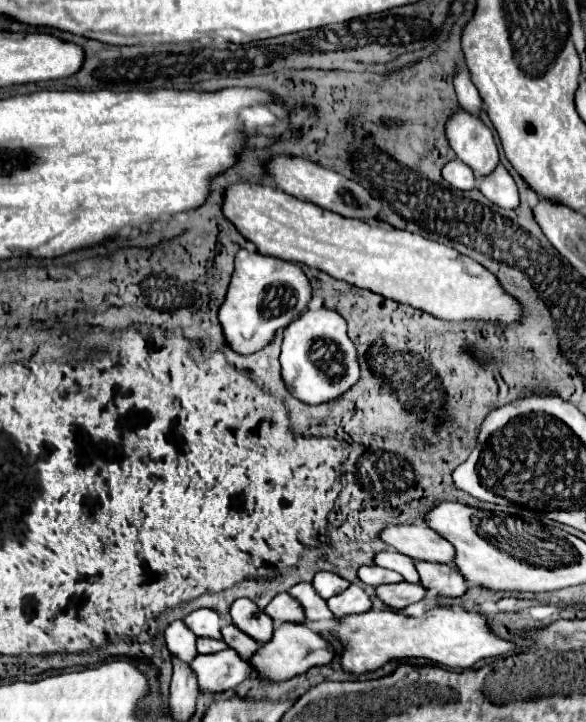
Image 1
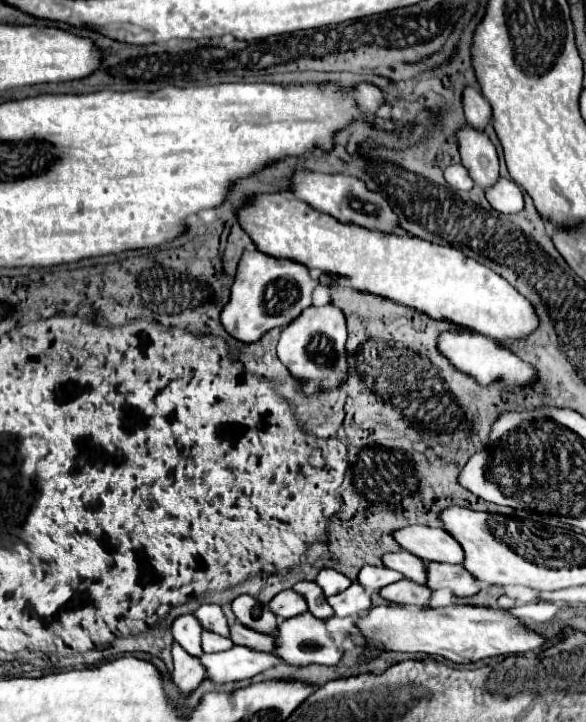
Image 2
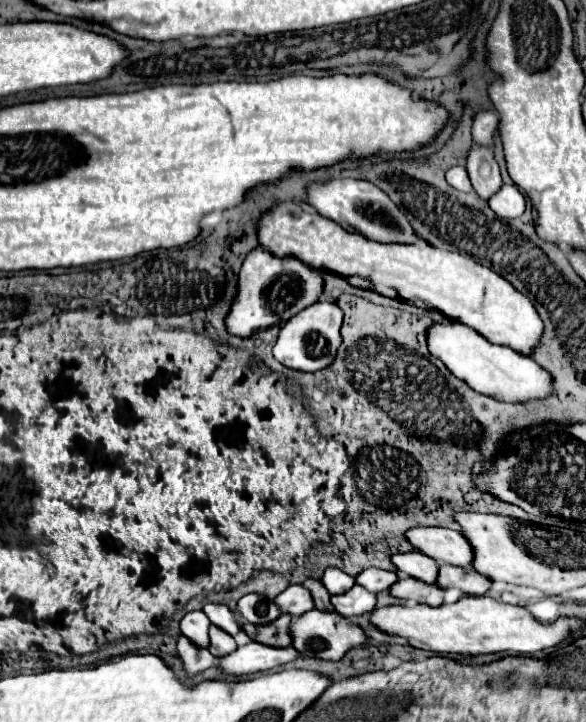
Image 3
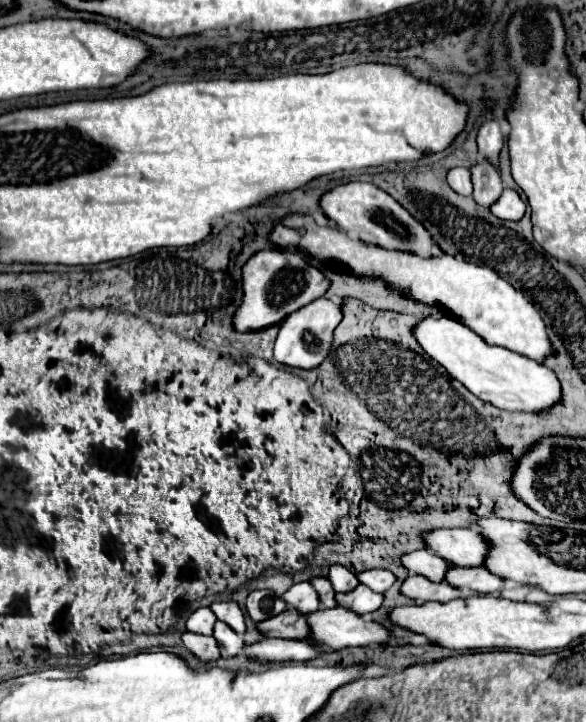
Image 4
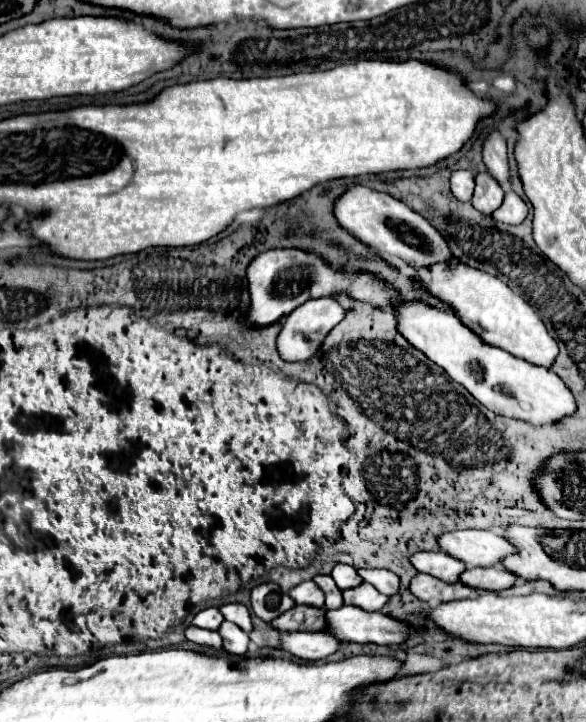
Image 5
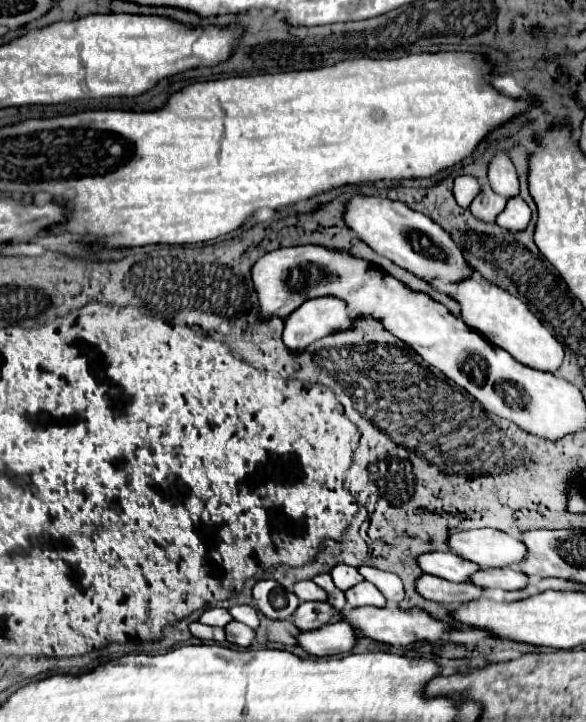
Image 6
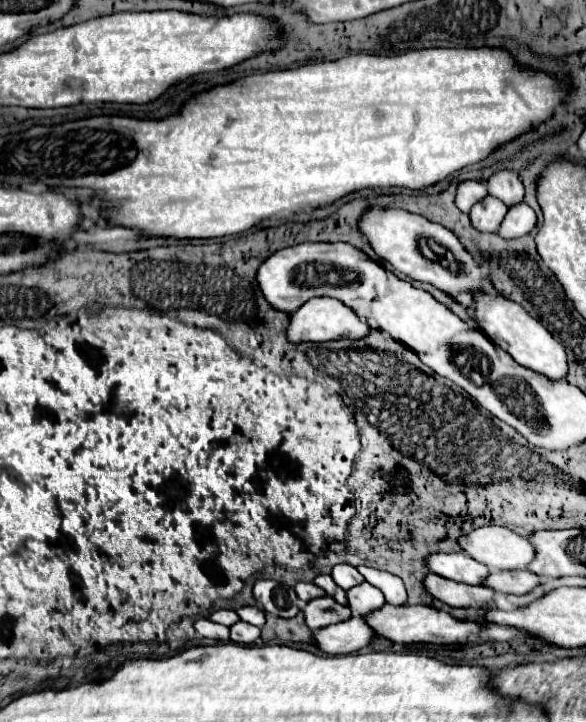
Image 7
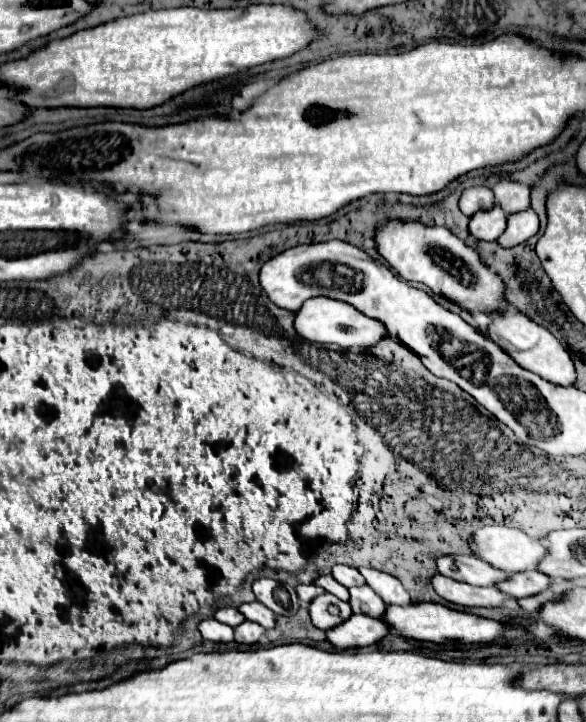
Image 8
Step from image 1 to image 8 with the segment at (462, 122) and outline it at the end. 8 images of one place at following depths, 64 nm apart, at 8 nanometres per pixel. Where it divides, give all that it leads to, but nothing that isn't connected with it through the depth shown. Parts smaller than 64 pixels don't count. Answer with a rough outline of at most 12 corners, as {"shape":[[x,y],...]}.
{"shape":[[500,206],[478,210],[470,232],[478,240],[498,240],[506,228]]}

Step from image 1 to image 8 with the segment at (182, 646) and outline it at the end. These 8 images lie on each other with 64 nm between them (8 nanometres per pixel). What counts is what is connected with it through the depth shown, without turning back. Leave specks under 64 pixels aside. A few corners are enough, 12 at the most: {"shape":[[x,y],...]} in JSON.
{"shape":[[220,608],[214,618],[238,626],[244,616],[236,608]]}

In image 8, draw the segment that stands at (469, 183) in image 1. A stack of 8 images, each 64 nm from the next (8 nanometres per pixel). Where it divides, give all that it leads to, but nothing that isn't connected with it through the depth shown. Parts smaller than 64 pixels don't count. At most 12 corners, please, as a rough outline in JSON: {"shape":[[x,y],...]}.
{"shape":[[486,186],[466,188],[460,210],[466,216],[492,208],[494,196]]}

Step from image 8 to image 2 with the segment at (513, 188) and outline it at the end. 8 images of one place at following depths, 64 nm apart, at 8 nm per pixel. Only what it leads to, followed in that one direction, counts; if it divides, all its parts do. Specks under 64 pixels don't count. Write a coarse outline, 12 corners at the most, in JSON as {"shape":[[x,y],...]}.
{"shape":[[464,86],[462,106],[468,124],[486,128],[490,104],[474,86]]}

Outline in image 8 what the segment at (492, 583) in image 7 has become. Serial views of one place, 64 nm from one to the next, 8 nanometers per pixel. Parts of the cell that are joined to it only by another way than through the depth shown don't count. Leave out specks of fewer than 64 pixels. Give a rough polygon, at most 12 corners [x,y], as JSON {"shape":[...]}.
{"shape":[[516,572],[496,588],[526,598],[550,586],[542,572]]}

